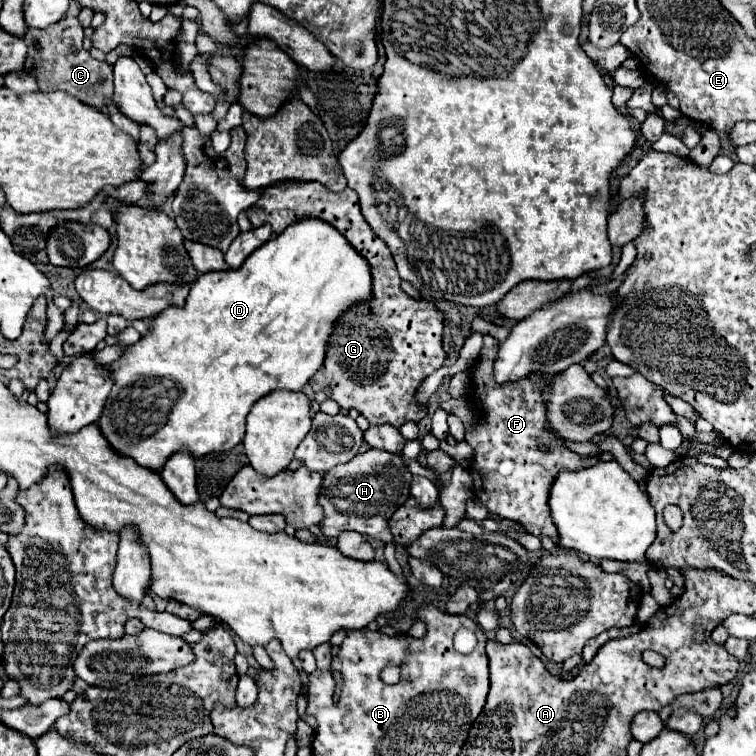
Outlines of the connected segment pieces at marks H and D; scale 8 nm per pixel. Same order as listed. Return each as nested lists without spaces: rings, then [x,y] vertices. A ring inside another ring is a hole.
[[[375,448],[357,454],[349,464],[331,468],[325,474],[323,490],[319,492],[319,504],[325,510],[325,518],[319,524],[325,536],[339,536],[343,530],[355,530],[363,536],[391,542],[393,536],[387,528],[393,512],[409,498],[413,474],[403,462],[403,456],[379,452]]]
[[[305,218],[299,220],[295,224],[289,224],[281,234],[277,234],[275,238],[267,240],[267,244],[263,244],[263,248],[257,248],[245,262],[243,266],[237,270],[225,270],[225,272],[209,272],[209,274],[201,274],[199,280],[191,286],[191,292],[187,296],[187,302],[183,308],[167,308],[163,310],[147,336],[143,336],[137,344],[129,346],[123,356],[113,362],[109,368],[113,372],[113,390],[109,394],[109,400],[105,404],[105,410],[99,418],[99,428],[103,430],[105,438],[109,440],[109,444],[125,454],[135,458],[137,464],[151,468],[151,470],[161,470],[165,460],[175,454],[179,448],[187,446],[189,452],[193,456],[205,456],[211,452],[223,452],[223,450],[231,450],[235,444],[239,444],[245,436],[245,418],[251,410],[251,406],[263,398],[265,394],[277,390],[277,388],[287,388],[287,390],[301,390],[307,380],[321,368],[323,360],[325,360],[325,352],[327,352],[327,340],[331,338],[337,320],[353,306],[361,304],[361,302],[371,302],[373,296],[373,284],[371,284],[371,270],[367,266],[367,260],[363,260],[363,256],[359,256],[359,252],[355,252],[355,248],[351,248],[347,244],[347,238],[343,238],[341,232],[337,232],[337,228],[333,228],[331,224],[325,224],[325,220],[319,218]]]

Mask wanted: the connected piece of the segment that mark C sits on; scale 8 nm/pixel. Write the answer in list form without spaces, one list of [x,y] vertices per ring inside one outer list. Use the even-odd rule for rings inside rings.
[[[65,16],[63,20],[37,30],[37,28],[27,28],[25,32],[25,42],[29,46],[27,50],[27,60],[25,60],[25,70],[29,76],[33,76],[39,84],[39,90],[51,92],[51,90],[63,90],[69,96],[103,110],[105,114],[107,104],[105,100],[113,100],[113,66],[107,64],[105,60],[93,58],[85,48],[83,48],[83,26],[75,16]]]

